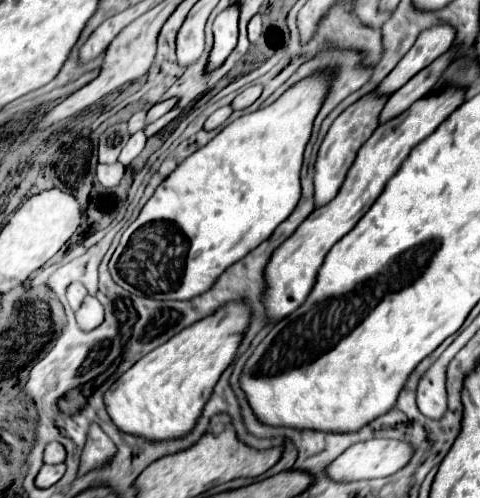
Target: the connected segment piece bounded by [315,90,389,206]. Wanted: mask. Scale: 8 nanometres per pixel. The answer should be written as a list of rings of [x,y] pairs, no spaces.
[[[371,90],[369,94],[359,98],[355,104],[351,104],[345,112],[341,112],[339,118],[333,122],[333,126],[329,128],[329,132],[319,148],[319,156],[317,156],[317,164],[315,164],[315,202],[317,202],[317,206],[323,206],[329,200],[333,200],[333,196],[337,196],[349,168],[353,166],[353,160],[355,160],[359,148],[371,138],[371,134],[379,126],[379,114],[387,100],[389,100],[389,96],[379,96],[377,90]]]

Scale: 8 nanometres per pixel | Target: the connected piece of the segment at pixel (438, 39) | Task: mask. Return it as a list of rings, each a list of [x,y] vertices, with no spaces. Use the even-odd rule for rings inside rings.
[[[441,24],[437,28],[427,28],[425,32],[421,32],[413,48],[407,52],[407,56],[379,84],[379,92],[393,94],[395,90],[399,90],[405,82],[409,82],[409,78],[413,78],[419,70],[423,70],[437,56],[449,50],[453,40],[455,40],[455,32],[453,28],[449,28],[449,24]]]

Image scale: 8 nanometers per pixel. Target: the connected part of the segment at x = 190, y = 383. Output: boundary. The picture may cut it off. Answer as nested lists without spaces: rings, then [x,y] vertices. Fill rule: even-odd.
[[[235,300],[149,352],[105,394],[111,420],[123,432],[151,440],[171,440],[189,434],[217,380],[235,360],[249,322],[251,308],[245,300]]]

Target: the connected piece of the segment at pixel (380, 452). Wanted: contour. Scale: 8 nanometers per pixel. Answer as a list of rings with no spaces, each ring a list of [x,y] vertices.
[[[373,438],[373,440],[367,440],[367,442],[359,442],[355,446],[351,446],[349,450],[345,450],[337,460],[333,460],[329,464],[327,472],[337,482],[383,478],[383,476],[391,476],[391,474],[399,472],[401,468],[405,468],[405,464],[409,464],[411,458],[413,458],[413,446],[409,442]]]

